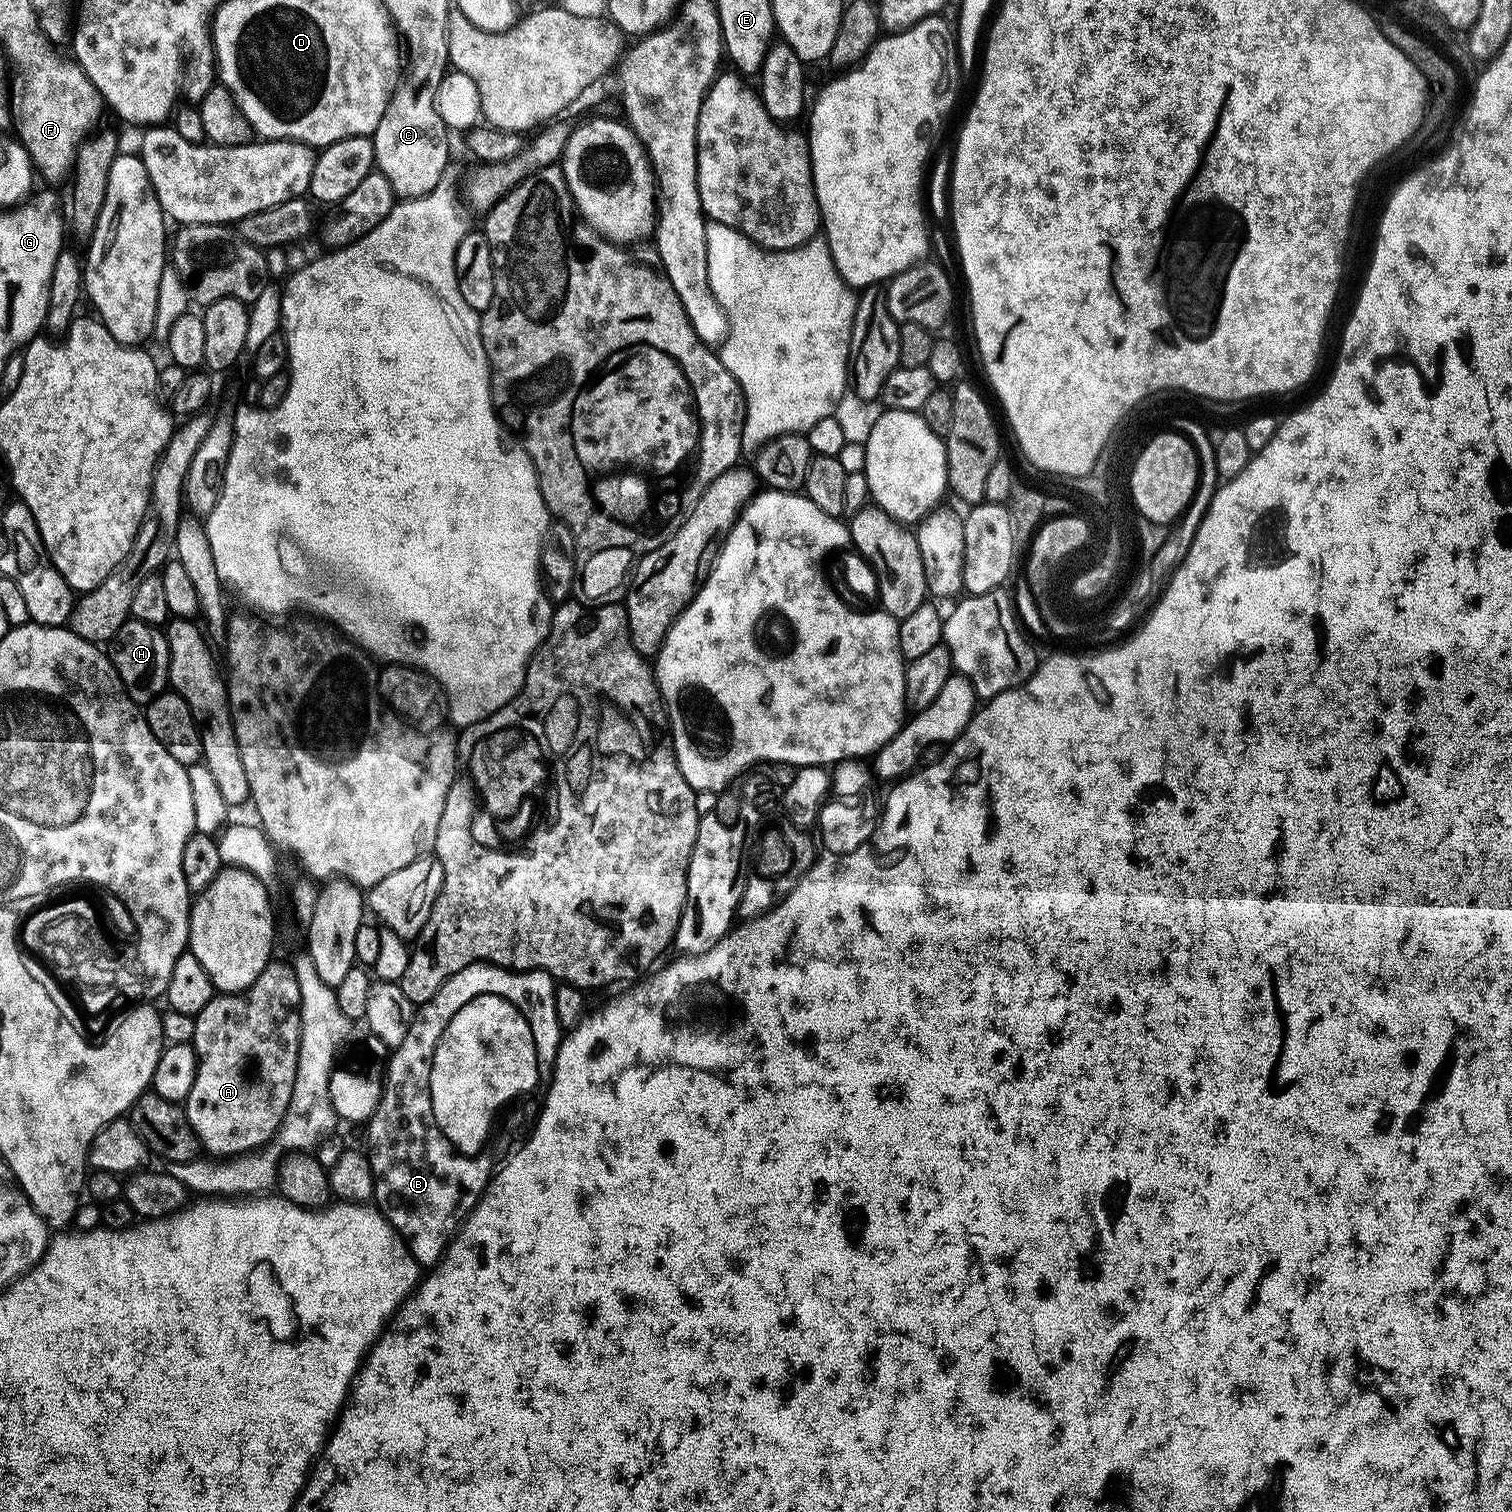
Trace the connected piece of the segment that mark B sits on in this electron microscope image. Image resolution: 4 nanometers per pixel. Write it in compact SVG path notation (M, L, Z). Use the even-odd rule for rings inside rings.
M471 964L458 974L454 974L434 994L432 1000L419 1005L415 1009L412 1025L406 1030L406 1036L397 1048L391 1049L388 1060L388 1069L382 1072L382 1087L380 1089L380 1101L374 1110L374 1114L366 1121L368 1128L368 1148L366 1155L372 1167L374 1178L374 1204L380 1213L387 1218L396 1235L401 1236L404 1245L410 1250L410 1254L416 1263L421 1266L435 1266L440 1263L448 1241L452 1239L457 1227L456 1211L460 1203L465 1200L468 1206L475 1205L476 1201L484 1194L489 1180L494 1172L492 1166L484 1158L474 1159L464 1157L455 1151L451 1144L444 1144L440 1140L440 1132L436 1132L436 1124L432 1124L432 1108L428 1103L428 1073L430 1064L434 1060L434 1047L436 1036L440 1035L445 1020L452 1012L461 1009L469 996L473 994L502 994L514 1002L516 1010L525 1015L526 1022L533 1026L539 1024L558 1025L558 1014L554 1014L554 990L556 984L549 972L517 972L511 968L498 968L495 964Z

